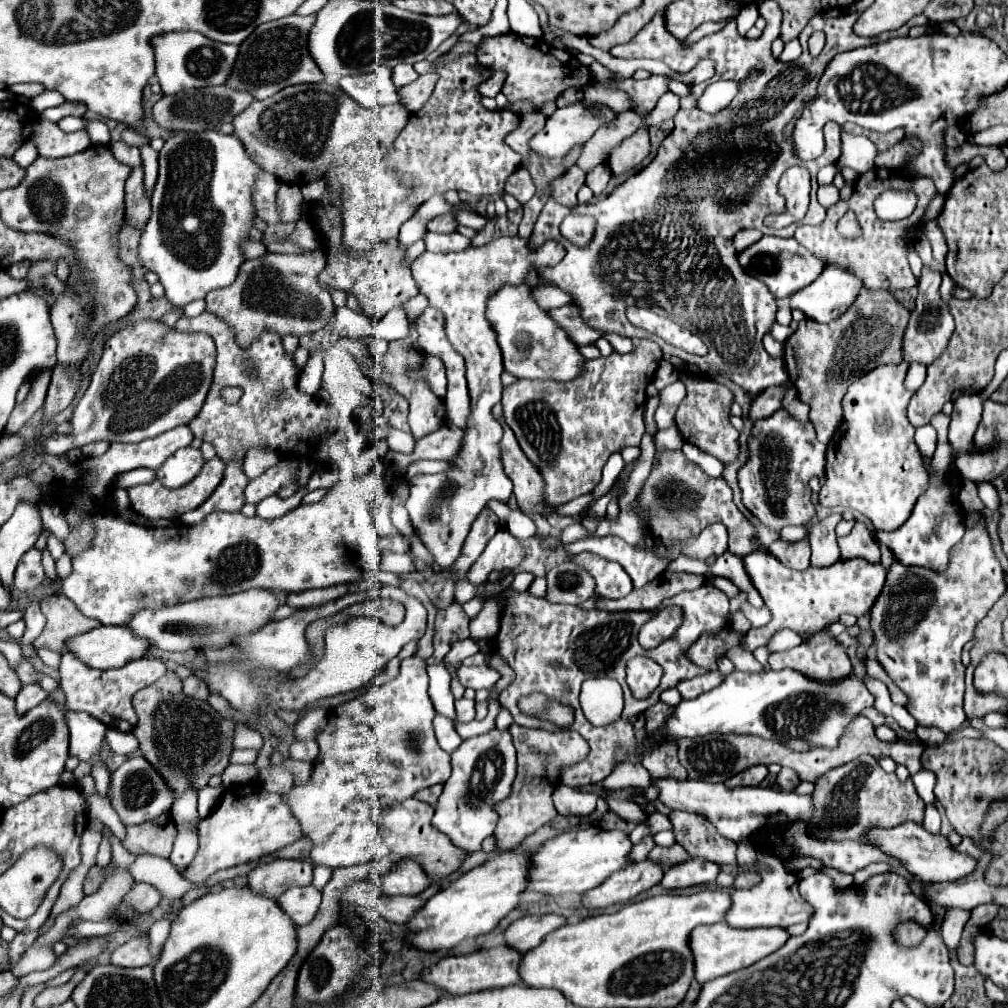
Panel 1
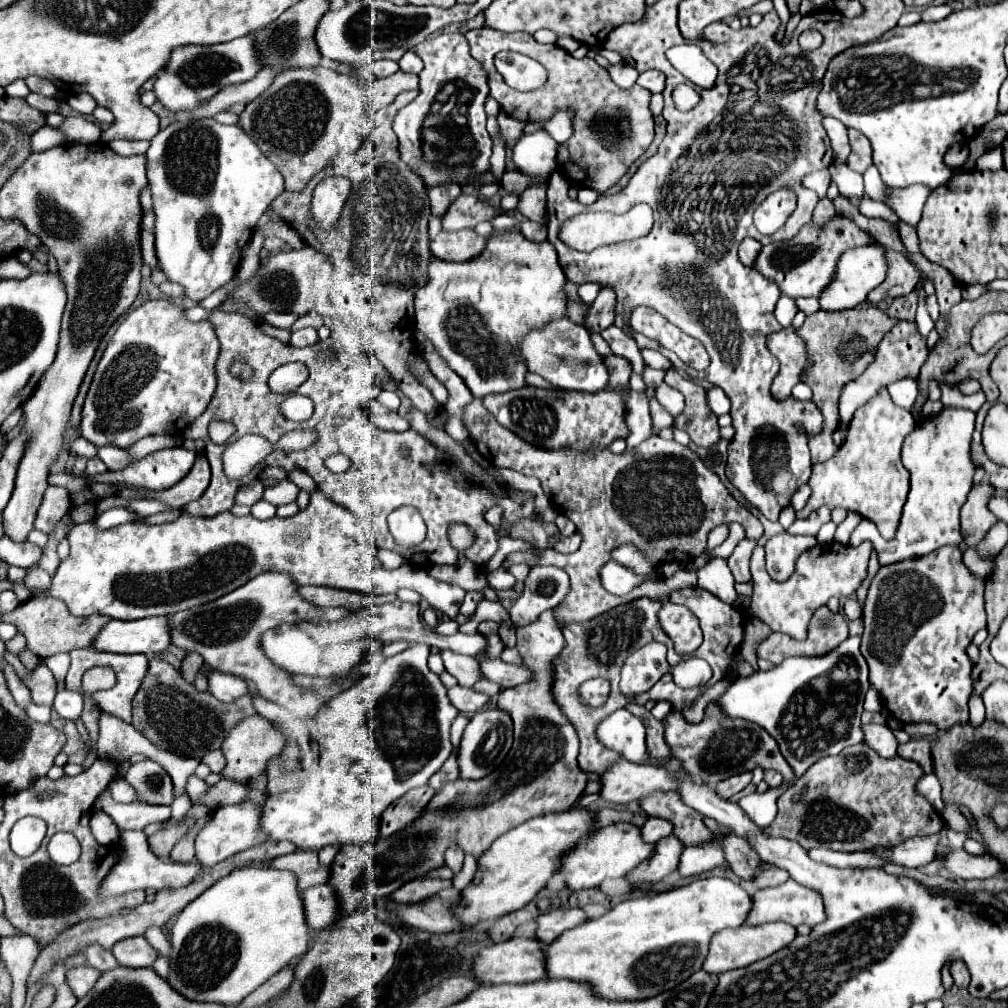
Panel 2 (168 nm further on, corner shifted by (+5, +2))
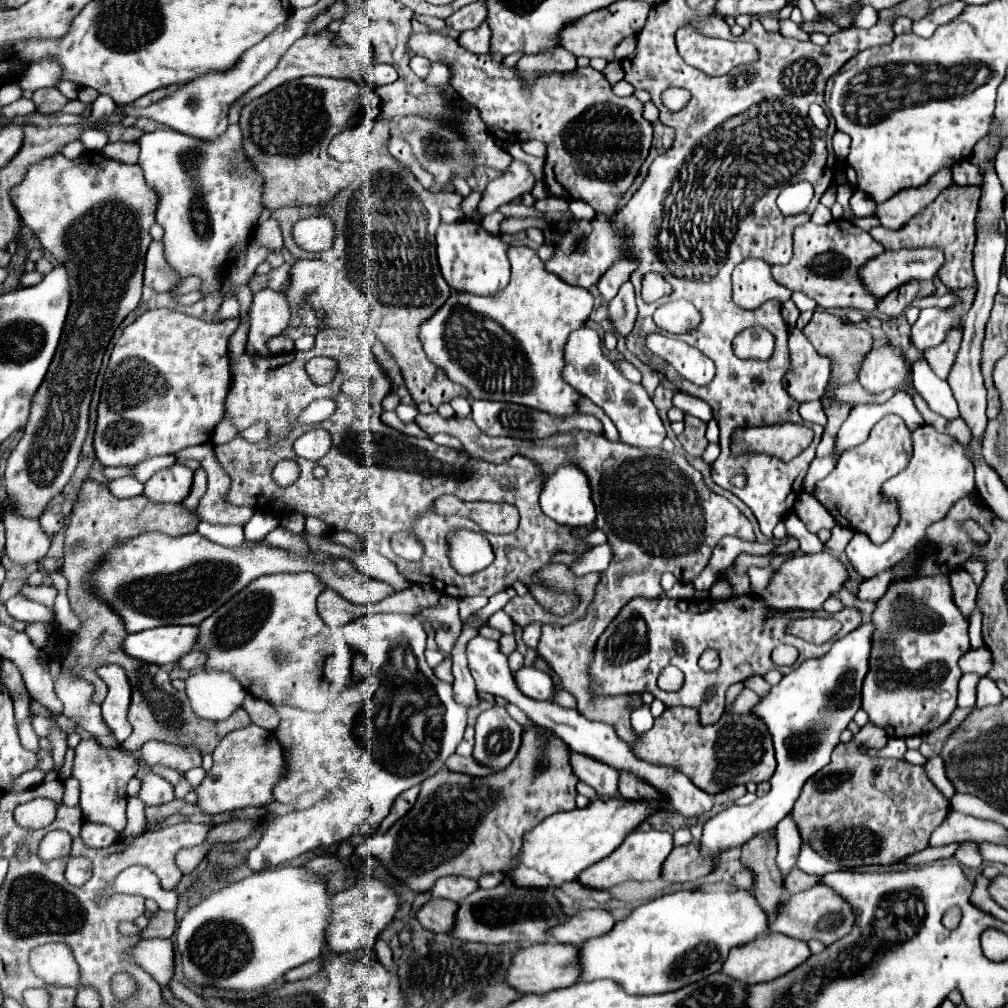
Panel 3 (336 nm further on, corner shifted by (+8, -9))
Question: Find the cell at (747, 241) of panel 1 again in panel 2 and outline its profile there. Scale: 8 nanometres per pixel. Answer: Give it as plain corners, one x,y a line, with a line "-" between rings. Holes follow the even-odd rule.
745,237
745,239
741,241
741,245
739,245
739,261
741,261
743,265
747,265
747,267
753,267
753,261
755,261
759,249
761,249
761,243
759,243
757,239

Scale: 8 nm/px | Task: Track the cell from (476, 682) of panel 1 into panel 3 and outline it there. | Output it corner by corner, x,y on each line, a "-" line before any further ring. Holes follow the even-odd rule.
522,668
514,672
518,688
534,698
534,700
552,700
556,692
556,684
548,672
542,672
538,668

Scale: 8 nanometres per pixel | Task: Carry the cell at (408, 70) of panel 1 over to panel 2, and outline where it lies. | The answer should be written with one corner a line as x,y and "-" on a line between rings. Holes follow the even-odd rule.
411,51
411,53
405,53
401,59
399,59
399,67
401,67
401,71
405,71
405,73
419,73
421,69
423,69
423,63
421,63
421,59

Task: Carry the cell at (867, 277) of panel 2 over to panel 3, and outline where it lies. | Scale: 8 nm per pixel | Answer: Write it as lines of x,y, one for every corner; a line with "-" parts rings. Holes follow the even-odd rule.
900,248
900,250
886,250
884,254
872,258
866,262
860,270
862,282
866,288
876,296
882,298
894,288
910,282
910,280
932,280
938,274
938,268
944,264
944,252
942,248

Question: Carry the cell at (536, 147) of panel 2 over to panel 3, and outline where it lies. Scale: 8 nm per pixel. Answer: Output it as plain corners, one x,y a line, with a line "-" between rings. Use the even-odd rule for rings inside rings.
512,162
508,172
504,172
500,178
488,182
488,186
482,192
482,200
478,204
478,214
488,216
496,212
502,204
508,204
516,200
520,194
530,192
534,188
534,176
522,162

